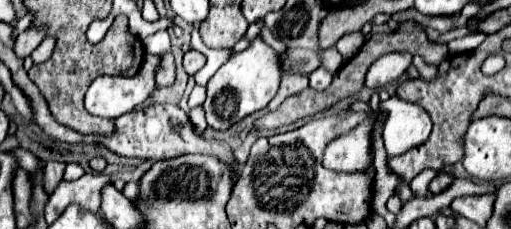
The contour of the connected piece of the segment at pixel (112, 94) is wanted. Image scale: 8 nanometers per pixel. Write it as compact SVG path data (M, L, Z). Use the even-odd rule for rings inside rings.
M145 55L145 61L135 77L97 77L85 97L85 109L91 115L117 119L131 113L155 89L157 55Z

